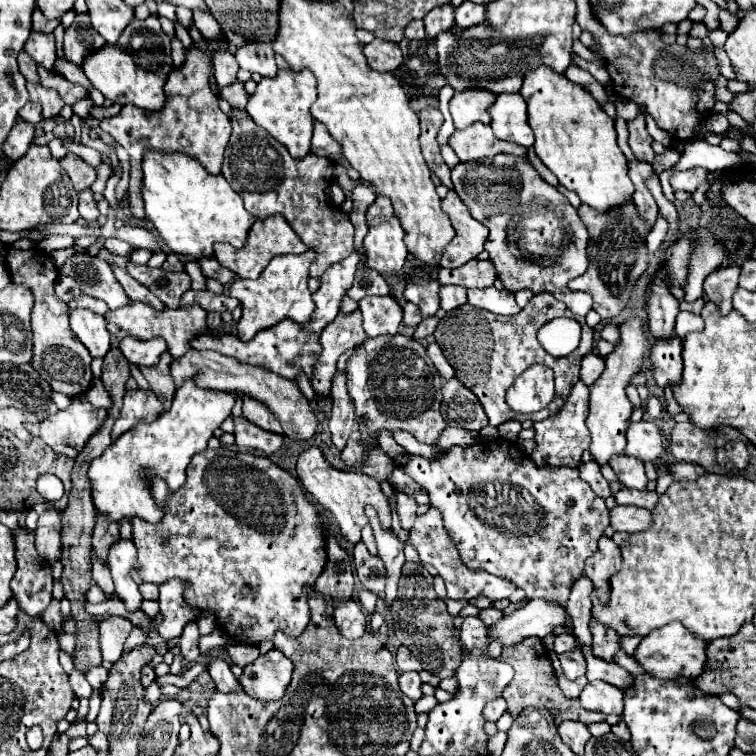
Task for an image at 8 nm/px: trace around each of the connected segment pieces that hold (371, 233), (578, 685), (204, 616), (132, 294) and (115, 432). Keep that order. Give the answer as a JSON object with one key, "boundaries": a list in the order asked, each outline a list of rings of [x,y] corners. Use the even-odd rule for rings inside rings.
{"boundaries":[[[[378,195],[374,205],[370,205],[366,211],[366,221],[368,221],[368,235],[364,237],[364,247],[366,247],[366,255],[368,255],[366,265],[382,275],[398,273],[406,261],[408,249],[404,245],[404,229],[400,227],[400,221],[396,219],[396,215],[392,215],[390,199]]],[[[564,675],[558,677],[558,687],[562,689],[562,693],[564,693],[566,697],[578,697],[586,683],[588,683],[586,677],[580,677],[580,679],[576,679],[576,681],[570,681],[570,679],[566,679]]],[[[202,611],[200,613],[200,619],[198,619],[198,627],[200,627],[200,633],[202,635],[208,635],[210,631],[214,631],[218,627],[218,619],[212,611]]],[[[108,261],[108,265],[112,267],[116,279],[120,281],[120,285],[122,285],[124,291],[126,291],[126,295],[128,295],[132,301],[144,301],[144,303],[154,305],[156,309],[162,309],[162,307],[164,307],[164,303],[160,303],[160,299],[156,299],[156,295],[152,295],[152,293],[150,293],[142,283],[138,283],[136,279],[132,279],[132,277],[128,275],[126,269],[118,267],[118,265],[112,263],[112,261]]],[[[144,389],[126,391],[120,417],[112,427],[112,439],[118,439],[124,431],[132,429],[140,419],[154,419],[162,409],[164,405],[156,399],[156,393]]]]}

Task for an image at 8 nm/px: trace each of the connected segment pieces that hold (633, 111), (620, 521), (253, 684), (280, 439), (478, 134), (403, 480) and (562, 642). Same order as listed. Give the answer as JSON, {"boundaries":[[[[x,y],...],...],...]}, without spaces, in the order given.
{"boundaries":[[[[618,101],[616,103],[616,111],[618,111],[618,115],[622,117],[622,119],[626,119],[626,121],[630,121],[630,119],[636,119],[638,117],[638,105],[634,103],[634,101]]],[[[616,505],[610,511],[610,525],[616,531],[626,531],[626,533],[640,533],[646,531],[648,527],[652,527],[652,513],[648,509],[642,507],[634,507],[634,505]]],[[[270,649],[266,655],[260,655],[254,663],[246,665],[238,681],[246,693],[262,701],[274,701],[284,695],[284,689],[292,677],[292,669],[292,661],[284,657],[282,651]]],[[[236,417],[234,425],[236,425],[236,431],[234,431],[236,445],[240,449],[256,449],[256,451],[262,451],[266,455],[272,455],[284,443],[284,435],[264,431],[264,429],[256,427],[252,421],[248,421],[244,417]]],[[[474,123],[462,131],[454,131],[448,139],[448,145],[456,151],[460,161],[478,161],[478,159],[492,159],[498,153],[510,153],[510,155],[526,155],[526,149],[496,139],[490,125]]],[[[396,467],[396,469],[392,471],[392,475],[390,475],[390,479],[388,479],[388,481],[390,481],[390,485],[392,485],[396,491],[406,493],[408,497],[416,499],[416,503],[418,503],[418,505],[422,505],[422,503],[426,503],[426,505],[428,505],[428,503],[430,503],[430,501],[428,501],[428,493],[426,493],[424,489],[420,489],[420,487],[418,487],[418,483],[414,483],[414,481],[412,481],[412,479],[402,471],[402,469],[398,469],[398,467]]],[[[570,633],[558,635],[556,641],[554,641],[554,651],[556,651],[556,653],[572,651],[572,647],[576,647],[576,639],[574,639],[574,635],[570,635]]]]}

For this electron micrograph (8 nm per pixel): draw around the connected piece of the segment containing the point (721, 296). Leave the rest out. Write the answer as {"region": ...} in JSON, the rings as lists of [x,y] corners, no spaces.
{"region":[[[726,265],[708,275],[708,279],[704,281],[704,293],[710,301],[714,301],[720,307],[722,315],[728,315],[732,311],[732,295],[738,289],[738,277],[740,267]]]}

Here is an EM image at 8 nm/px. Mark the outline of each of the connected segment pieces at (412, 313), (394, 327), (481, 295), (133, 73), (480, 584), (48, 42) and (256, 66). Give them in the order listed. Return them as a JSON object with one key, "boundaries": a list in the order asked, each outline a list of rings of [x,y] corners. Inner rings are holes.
{"boundaries":[[[[406,303],[406,305],[404,305],[404,325],[416,327],[420,321],[422,321],[420,309],[418,309],[414,303]]],[[[368,295],[360,301],[364,331],[368,337],[396,335],[402,323],[402,307],[392,295]]],[[[486,287],[486,289],[468,289],[468,303],[492,311],[496,315],[516,315],[520,311],[518,303],[514,301],[514,295],[506,289]]],[[[148,17],[146,21],[132,19],[116,45],[106,43],[100,51],[84,57],[82,71],[92,87],[98,89],[108,101],[120,105],[132,103],[146,111],[158,111],[164,105],[164,81],[172,71],[170,37],[160,29],[156,17]]],[[[430,507],[424,515],[416,517],[416,523],[414,523],[412,533],[410,533],[410,541],[416,547],[420,561],[432,565],[438,571],[438,575],[444,579],[448,599],[472,599],[472,597],[484,595],[484,597],[494,601],[494,599],[508,599],[516,591],[516,585],[508,583],[508,579],[488,575],[486,571],[472,571],[470,567],[464,567],[464,563],[460,561],[458,553],[452,547],[448,547],[448,549],[442,547],[442,543],[450,543],[450,541],[448,541],[444,527],[442,527],[442,517],[434,507]]],[[[32,31],[32,35],[28,37],[24,49],[30,53],[30,57],[46,67],[52,69],[54,59],[56,59],[56,43],[54,43],[54,33],[40,33],[40,31]]],[[[248,43],[236,51],[236,61],[242,69],[258,73],[262,77],[274,77],[278,67],[274,63],[274,51],[268,43]]]]}

